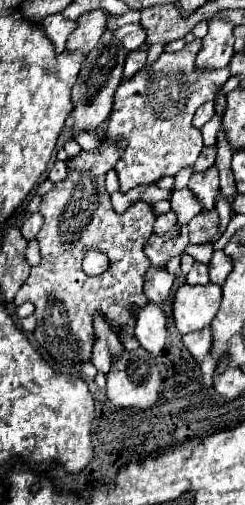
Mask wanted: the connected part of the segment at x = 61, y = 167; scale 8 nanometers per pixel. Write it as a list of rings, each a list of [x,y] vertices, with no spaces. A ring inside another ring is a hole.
[[[55,161],[47,177],[49,177],[53,183],[59,183],[59,181],[65,181],[65,179],[67,179],[67,175],[69,175],[67,161]]]

